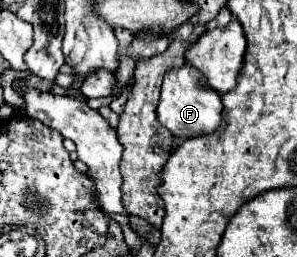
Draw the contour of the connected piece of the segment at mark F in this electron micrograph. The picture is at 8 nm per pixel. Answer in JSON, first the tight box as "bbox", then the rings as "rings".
{"bbox":[157,65,223,139],"rings":[[[183,65],[181,69],[173,69],[165,73],[157,106],[157,119],[175,137],[191,139],[199,135],[211,135],[217,131],[217,127],[221,127],[221,121],[223,121],[221,95],[209,85],[205,85],[201,79],[203,75],[189,65]]]}

